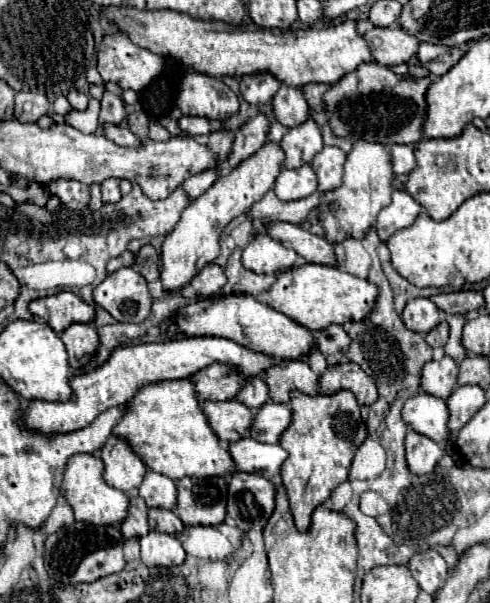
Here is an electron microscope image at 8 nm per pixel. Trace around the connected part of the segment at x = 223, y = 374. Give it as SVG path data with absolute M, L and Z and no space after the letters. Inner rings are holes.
M211 364L209 368L203 368L197 372L197 376L191 376L195 396L205 400L231 400L237 396L243 378L225 364Z

